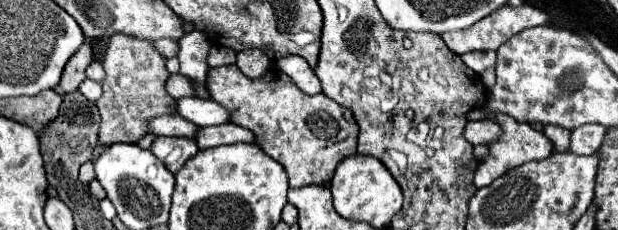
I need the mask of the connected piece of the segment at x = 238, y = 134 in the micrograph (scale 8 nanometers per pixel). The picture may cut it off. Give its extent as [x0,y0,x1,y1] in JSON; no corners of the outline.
[195,123,255,149]

